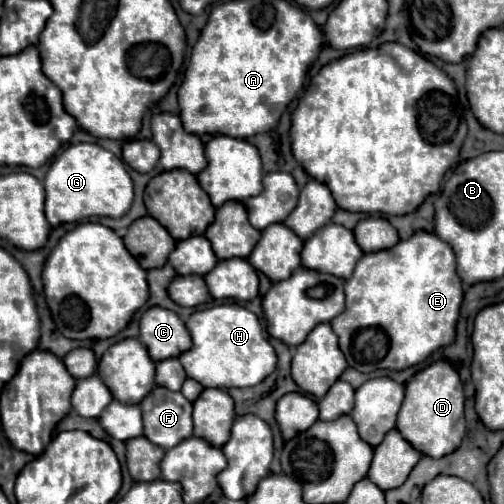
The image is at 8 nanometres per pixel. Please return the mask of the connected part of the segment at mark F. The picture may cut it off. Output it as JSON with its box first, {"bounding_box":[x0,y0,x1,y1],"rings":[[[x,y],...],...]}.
{"bounding_box":[140,385,192,449],"rings":[[[156,385],[140,403],[140,411],[146,439],[162,449],[192,435],[192,403],[180,391]]]}

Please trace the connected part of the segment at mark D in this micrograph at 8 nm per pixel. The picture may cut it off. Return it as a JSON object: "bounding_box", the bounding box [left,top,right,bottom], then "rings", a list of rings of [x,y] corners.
{"bounding_box":[396,361,464,459],"rings":[[[434,361],[426,369],[418,371],[408,383],[406,383],[406,397],[398,411],[396,429],[402,433],[402,437],[412,443],[416,451],[422,455],[440,459],[448,453],[452,453],[464,433],[464,393],[462,393],[462,381],[458,371],[448,361]]]}

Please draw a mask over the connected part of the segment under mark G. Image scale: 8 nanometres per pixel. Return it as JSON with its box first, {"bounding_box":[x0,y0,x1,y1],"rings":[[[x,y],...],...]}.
{"bounding_box":[44,143,134,227],"rings":[[[78,143],[66,147],[50,165],[44,177],[46,219],[52,227],[74,223],[88,217],[122,217],[134,199],[134,185],[126,165],[96,143]]]}

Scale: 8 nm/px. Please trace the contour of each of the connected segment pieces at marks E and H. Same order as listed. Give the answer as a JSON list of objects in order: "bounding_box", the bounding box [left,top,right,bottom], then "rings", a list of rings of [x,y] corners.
[{"bounding_box":[330,231,464,373],"rings":[[[416,231],[410,239],[398,241],[392,249],[366,253],[352,279],[346,279],[346,309],[330,321],[338,335],[338,345],[350,367],[370,373],[374,369],[406,369],[422,363],[438,347],[450,345],[456,335],[456,321],[464,295],[462,281],[456,273],[456,255],[452,247],[434,233]]]},{"bounding_box":[178,303,276,387],"rings":[[[224,303],[194,311],[186,321],[186,327],[194,345],[178,359],[186,375],[204,387],[252,387],[266,379],[276,367],[276,351],[264,337],[258,317],[242,305]]]}]

